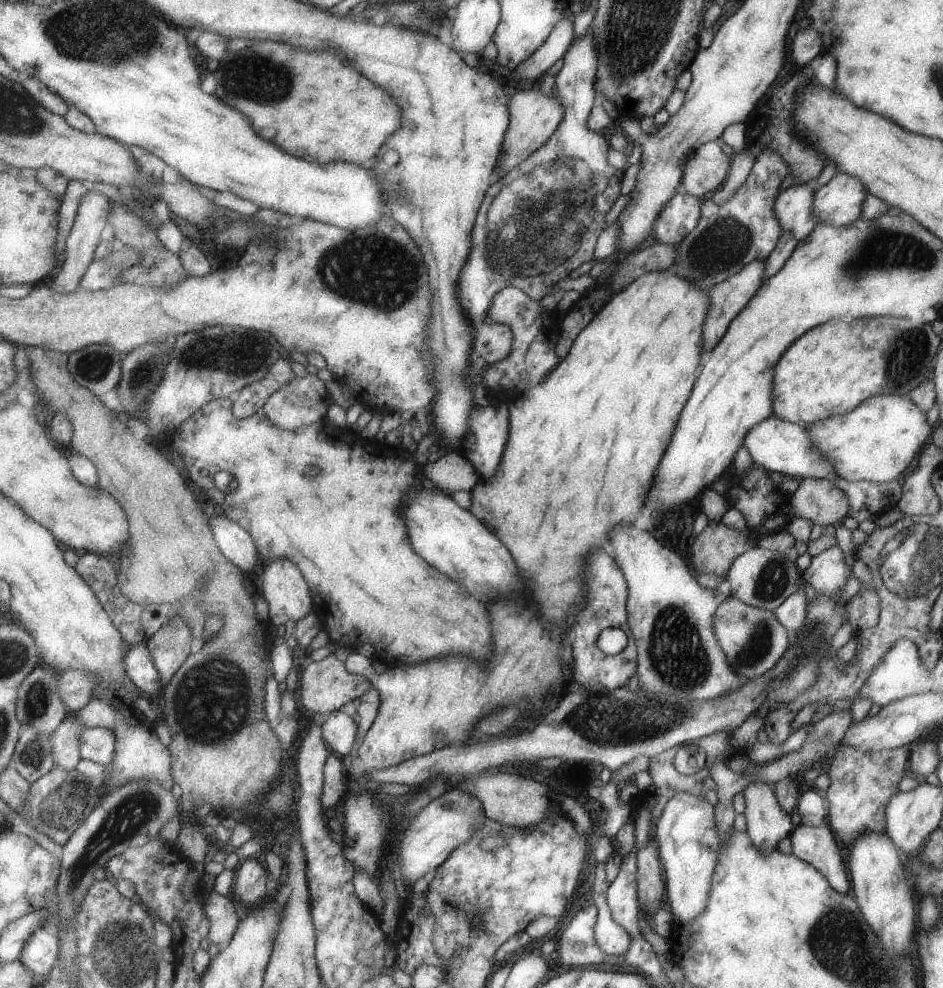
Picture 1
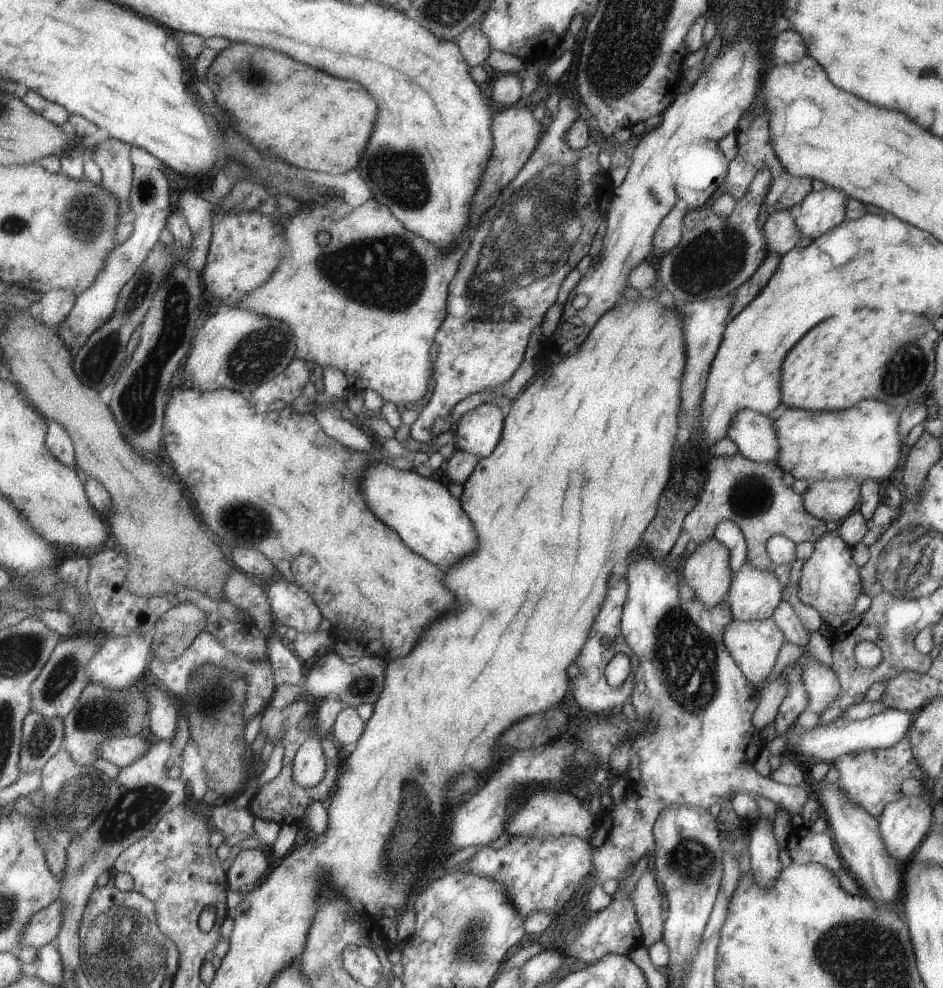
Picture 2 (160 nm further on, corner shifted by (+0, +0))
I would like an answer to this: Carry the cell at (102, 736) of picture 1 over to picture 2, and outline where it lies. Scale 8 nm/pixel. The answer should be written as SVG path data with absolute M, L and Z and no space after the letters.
M145 733L129 737L115 737L100 747L100 758L110 760L120 767L128 767L149 754L154 747Z

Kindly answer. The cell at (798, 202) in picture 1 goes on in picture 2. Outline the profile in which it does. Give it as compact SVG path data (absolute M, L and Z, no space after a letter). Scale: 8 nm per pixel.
M775 211L767 216L762 226L767 255L783 256L800 244L800 235L794 226L790 211Z

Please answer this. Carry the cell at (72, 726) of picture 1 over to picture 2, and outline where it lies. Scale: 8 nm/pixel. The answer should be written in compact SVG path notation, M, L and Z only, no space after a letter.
M99 681L89 685L77 701L75 708L64 718L66 724L65 748L80 765L93 765L100 758L100 747L115 737L129 737L146 733L150 730L152 721L152 708L149 696L145 690L129 685L124 689L112 689Z

